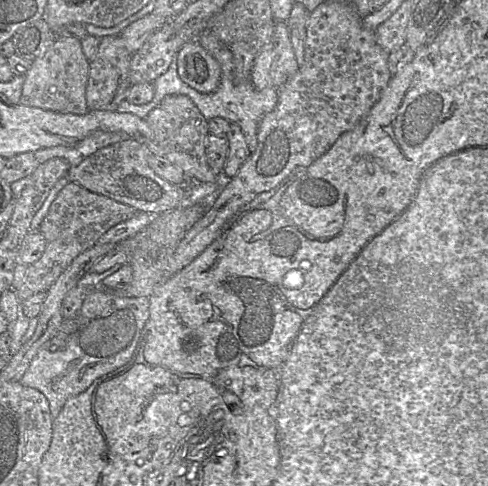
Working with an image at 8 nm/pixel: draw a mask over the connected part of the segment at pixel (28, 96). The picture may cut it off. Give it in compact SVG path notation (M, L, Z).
M57 36L53 43L31 63L22 88L19 103L43 110L61 113L85 113L88 109L86 103L86 86L88 80L90 60L85 56L81 41L73 36Z

